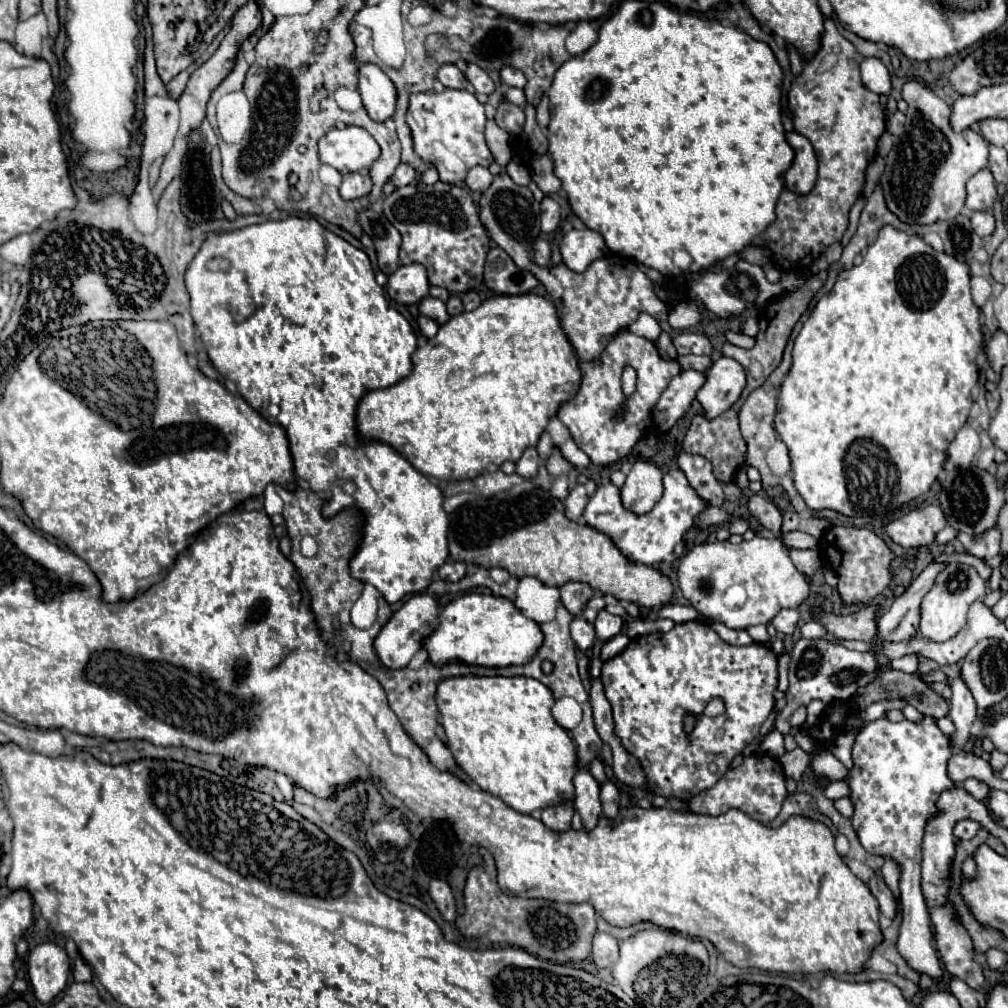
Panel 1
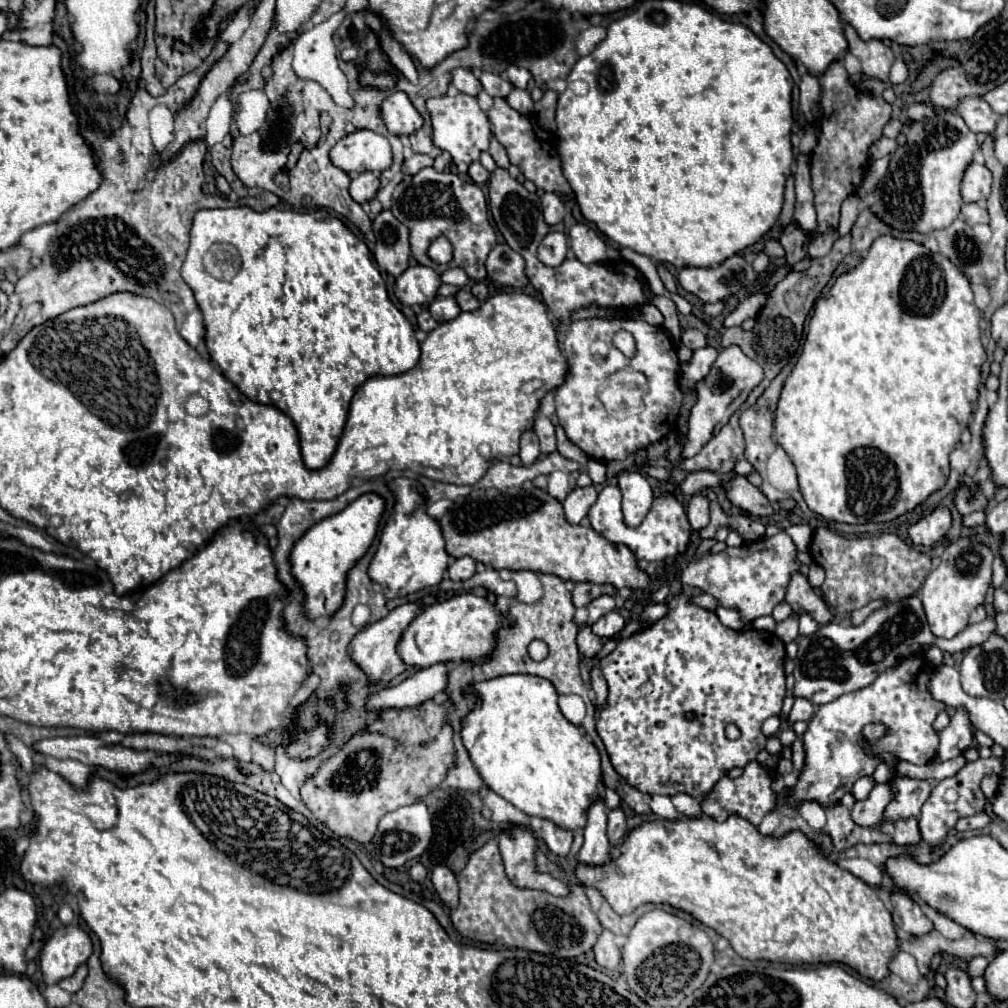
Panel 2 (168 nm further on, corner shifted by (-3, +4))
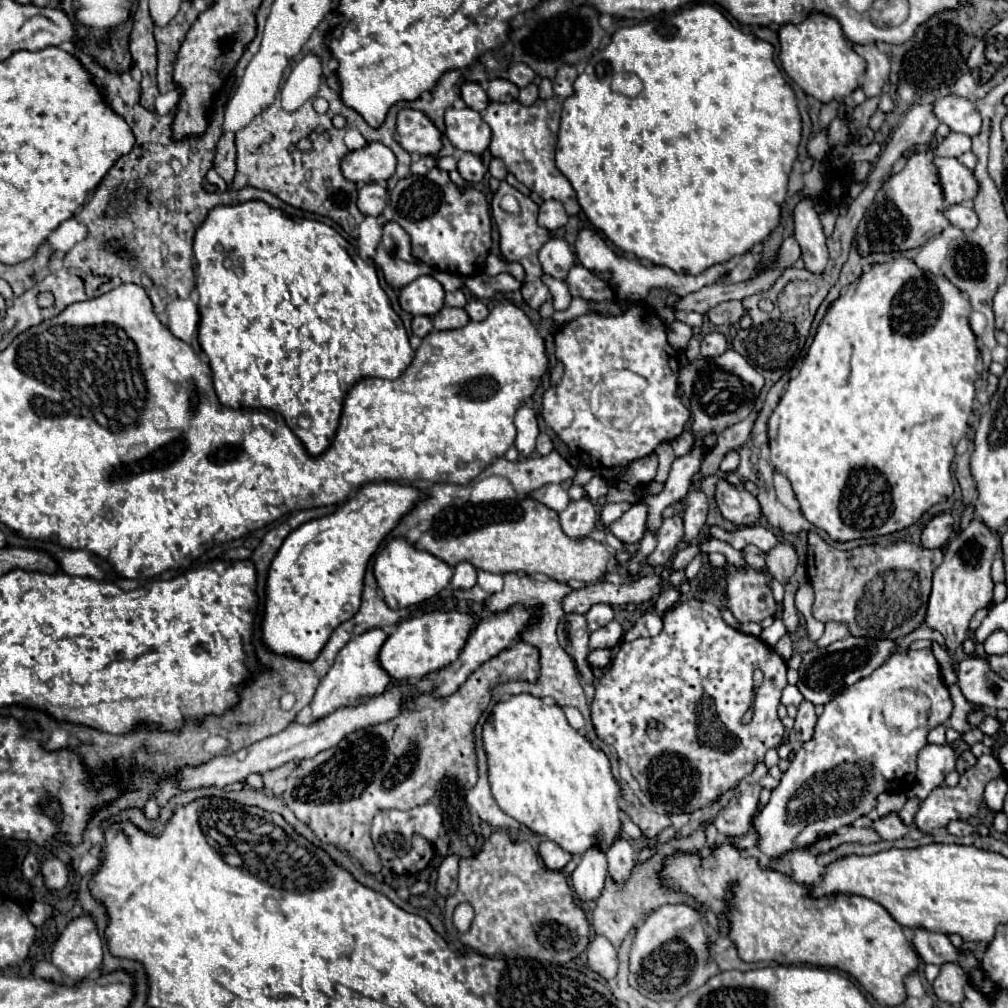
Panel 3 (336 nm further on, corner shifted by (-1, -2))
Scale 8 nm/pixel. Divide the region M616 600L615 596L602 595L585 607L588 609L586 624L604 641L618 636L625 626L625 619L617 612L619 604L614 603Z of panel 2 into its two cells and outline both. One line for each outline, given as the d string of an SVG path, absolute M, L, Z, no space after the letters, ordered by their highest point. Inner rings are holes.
M602 595L601 597L593 599L585 607L588 609L588 620L586 624L589 626L594 625L594 622L598 621L600 617L606 616L606 613L618 609L619 604L616 605L614 601L617 600L617 597L611 595Z
M617 609L606 613L598 621L591 625L593 633L601 637L604 641L618 636L623 631L625 619L617 612Z

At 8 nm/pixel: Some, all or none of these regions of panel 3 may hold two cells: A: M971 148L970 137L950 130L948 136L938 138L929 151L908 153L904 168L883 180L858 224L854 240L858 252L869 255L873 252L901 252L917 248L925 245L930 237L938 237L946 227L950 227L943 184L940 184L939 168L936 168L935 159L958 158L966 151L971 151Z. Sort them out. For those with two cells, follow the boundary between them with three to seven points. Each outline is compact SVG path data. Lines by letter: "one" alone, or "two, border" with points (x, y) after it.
A: one

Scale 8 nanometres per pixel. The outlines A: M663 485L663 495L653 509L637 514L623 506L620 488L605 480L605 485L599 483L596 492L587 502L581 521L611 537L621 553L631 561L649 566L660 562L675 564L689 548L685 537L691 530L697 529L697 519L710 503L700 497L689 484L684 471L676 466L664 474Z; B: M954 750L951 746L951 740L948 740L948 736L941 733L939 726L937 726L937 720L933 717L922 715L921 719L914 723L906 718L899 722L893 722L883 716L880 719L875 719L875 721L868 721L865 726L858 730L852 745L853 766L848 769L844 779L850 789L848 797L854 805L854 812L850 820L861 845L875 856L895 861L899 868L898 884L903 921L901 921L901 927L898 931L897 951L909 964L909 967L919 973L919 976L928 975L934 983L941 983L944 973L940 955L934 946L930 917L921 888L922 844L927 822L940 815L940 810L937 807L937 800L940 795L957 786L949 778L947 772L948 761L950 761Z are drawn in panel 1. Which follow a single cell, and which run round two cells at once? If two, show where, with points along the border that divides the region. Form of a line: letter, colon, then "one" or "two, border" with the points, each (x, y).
A: one
B: one

